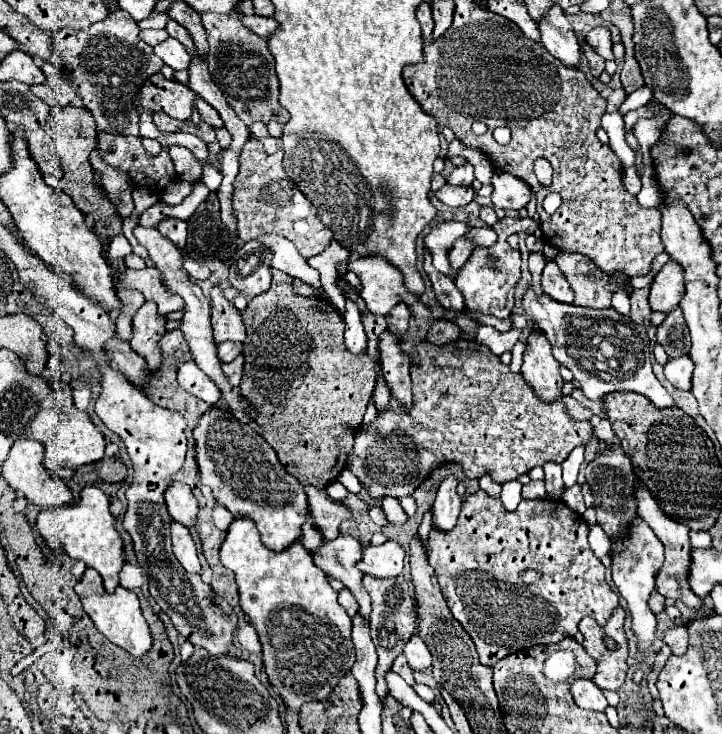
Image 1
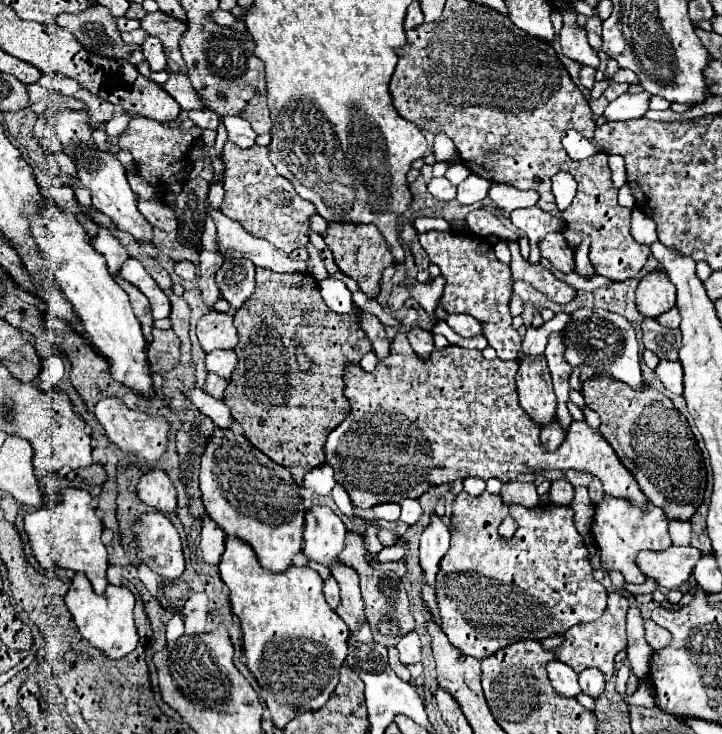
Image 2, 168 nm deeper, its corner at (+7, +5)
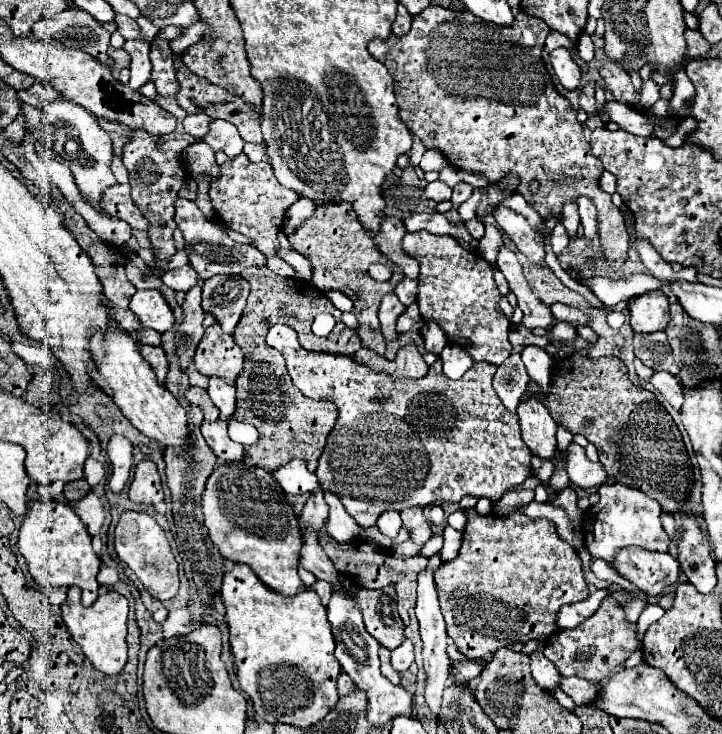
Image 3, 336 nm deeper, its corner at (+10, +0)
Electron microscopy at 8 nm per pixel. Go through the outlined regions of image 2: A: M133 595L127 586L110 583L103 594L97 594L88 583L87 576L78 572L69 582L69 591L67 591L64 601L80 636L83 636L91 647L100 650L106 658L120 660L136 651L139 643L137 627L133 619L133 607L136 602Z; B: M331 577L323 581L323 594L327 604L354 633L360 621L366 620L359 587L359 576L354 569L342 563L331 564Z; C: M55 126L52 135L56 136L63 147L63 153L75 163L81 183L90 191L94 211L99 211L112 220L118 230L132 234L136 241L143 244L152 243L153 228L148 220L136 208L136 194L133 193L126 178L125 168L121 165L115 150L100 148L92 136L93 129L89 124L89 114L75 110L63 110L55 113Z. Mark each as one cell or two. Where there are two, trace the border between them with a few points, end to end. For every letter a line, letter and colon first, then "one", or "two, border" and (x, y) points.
A: one
B: two, border (331, 577), (339, 587), (339, 600), (335, 609)
C: one

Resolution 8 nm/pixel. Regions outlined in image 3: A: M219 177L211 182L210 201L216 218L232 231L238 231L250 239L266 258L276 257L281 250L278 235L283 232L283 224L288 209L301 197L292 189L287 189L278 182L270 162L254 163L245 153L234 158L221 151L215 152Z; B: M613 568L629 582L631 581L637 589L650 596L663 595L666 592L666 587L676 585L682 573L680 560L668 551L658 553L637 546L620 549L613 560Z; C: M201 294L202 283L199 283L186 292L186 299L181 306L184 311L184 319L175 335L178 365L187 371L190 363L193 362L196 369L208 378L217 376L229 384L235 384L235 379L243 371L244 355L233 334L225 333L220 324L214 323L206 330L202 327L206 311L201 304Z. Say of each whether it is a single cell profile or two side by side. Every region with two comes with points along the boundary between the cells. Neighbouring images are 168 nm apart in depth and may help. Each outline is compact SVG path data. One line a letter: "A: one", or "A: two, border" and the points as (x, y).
A: one
B: one
C: two, border (205, 330), (195, 348), (193, 361)

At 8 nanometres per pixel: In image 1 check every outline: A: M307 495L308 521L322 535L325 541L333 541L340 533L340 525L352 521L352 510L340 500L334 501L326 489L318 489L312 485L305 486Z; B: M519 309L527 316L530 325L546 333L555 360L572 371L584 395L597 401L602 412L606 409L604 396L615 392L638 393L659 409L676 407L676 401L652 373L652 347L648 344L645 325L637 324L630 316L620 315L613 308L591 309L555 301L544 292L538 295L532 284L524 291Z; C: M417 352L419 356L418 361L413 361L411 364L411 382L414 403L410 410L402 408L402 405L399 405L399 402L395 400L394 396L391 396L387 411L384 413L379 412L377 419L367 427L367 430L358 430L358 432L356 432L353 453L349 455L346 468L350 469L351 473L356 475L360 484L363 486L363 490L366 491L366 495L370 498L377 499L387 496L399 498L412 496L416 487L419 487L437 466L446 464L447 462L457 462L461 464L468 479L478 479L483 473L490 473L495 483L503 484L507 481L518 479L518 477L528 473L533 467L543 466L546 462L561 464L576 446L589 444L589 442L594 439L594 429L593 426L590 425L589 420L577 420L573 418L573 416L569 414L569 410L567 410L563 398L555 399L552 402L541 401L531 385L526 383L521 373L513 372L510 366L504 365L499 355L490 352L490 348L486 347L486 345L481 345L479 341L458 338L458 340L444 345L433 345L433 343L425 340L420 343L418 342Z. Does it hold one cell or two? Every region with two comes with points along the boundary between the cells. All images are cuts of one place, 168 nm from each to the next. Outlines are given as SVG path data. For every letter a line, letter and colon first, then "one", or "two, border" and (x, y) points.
A: one
B: one
C: one

